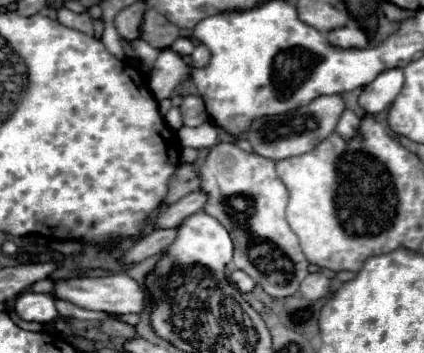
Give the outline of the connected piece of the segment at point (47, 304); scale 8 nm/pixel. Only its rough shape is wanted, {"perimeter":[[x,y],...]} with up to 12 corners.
{"perimeter":[[22,293],[16,315],[24,321],[50,323],[58,317],[46,293]]}

